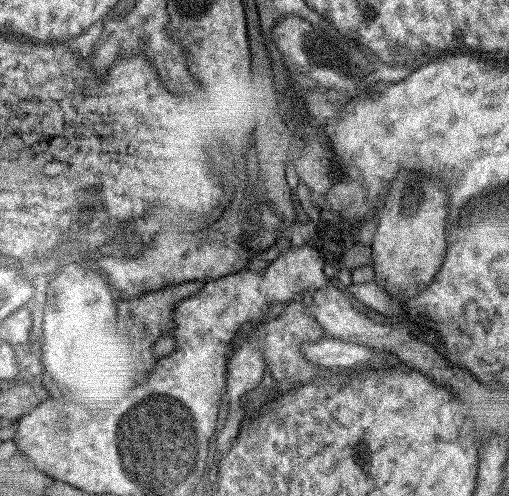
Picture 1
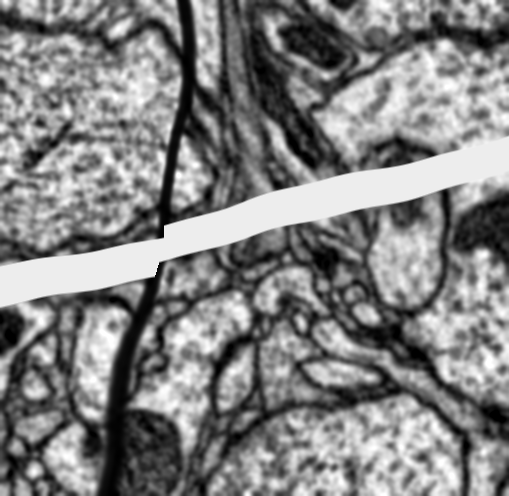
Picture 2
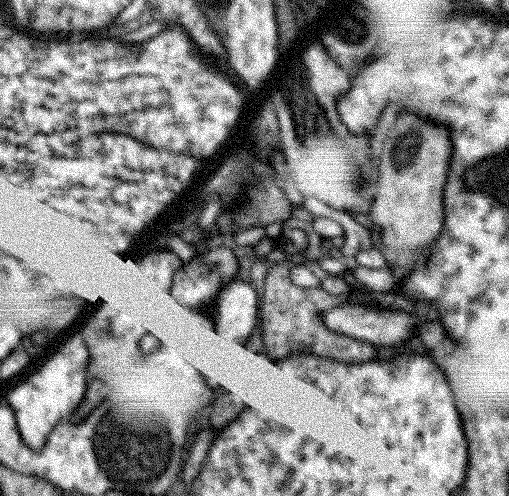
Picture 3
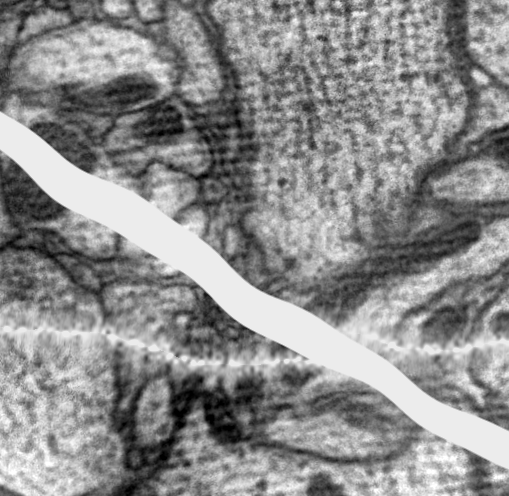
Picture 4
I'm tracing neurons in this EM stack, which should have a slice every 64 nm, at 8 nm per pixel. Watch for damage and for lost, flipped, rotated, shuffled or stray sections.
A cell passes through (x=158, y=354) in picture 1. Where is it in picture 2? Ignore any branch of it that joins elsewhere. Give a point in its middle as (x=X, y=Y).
(x=153, y=363)

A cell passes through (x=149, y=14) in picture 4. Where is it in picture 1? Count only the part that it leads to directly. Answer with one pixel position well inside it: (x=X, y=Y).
(x=16, y=330)

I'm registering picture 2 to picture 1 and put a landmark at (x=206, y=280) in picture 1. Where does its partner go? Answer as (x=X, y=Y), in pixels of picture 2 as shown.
(x=196, y=298)

